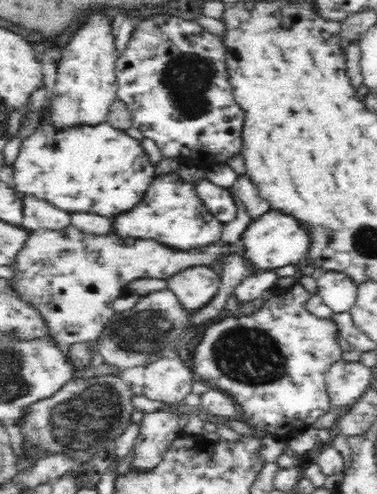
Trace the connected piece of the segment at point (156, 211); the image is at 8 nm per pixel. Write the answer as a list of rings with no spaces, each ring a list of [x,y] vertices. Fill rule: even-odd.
[[[177,172],[156,176],[145,191],[143,201],[131,211],[111,219],[111,223],[114,232],[122,238],[154,239],[182,251],[190,251],[221,239],[221,222],[204,206],[197,196],[196,188],[191,183],[185,183]]]

